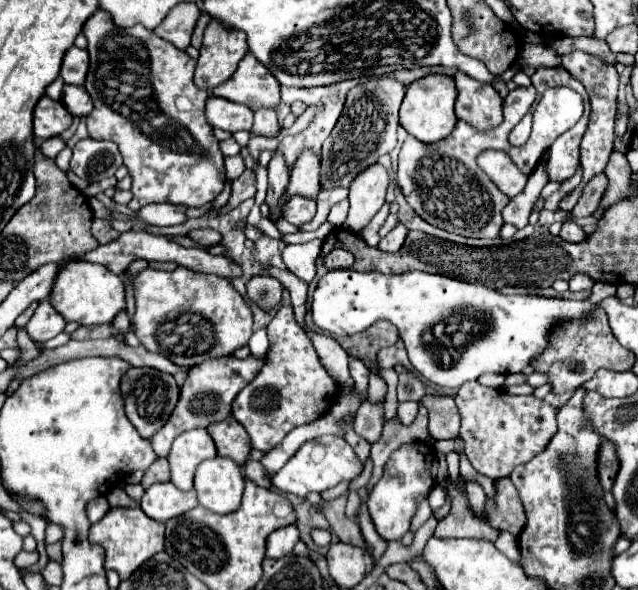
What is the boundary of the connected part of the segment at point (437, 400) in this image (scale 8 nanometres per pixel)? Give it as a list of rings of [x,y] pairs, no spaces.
[[[426,394],[420,400],[430,414],[430,436],[440,438],[456,438],[460,430],[460,414],[452,396]]]

